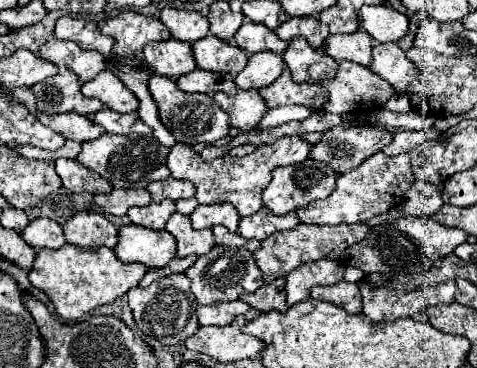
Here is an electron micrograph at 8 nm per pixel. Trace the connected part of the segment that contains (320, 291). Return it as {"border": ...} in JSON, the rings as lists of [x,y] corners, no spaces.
{"border":[[[339,282],[335,286],[315,286],[311,290],[311,298],[333,302],[335,306],[343,308],[347,314],[361,312],[361,292],[357,284]]]}

